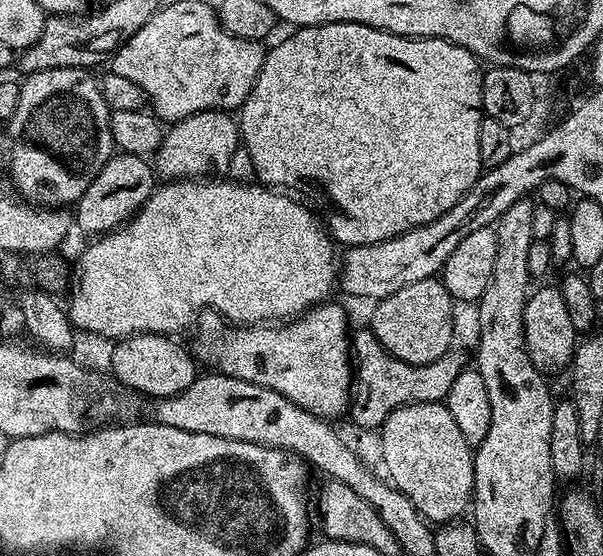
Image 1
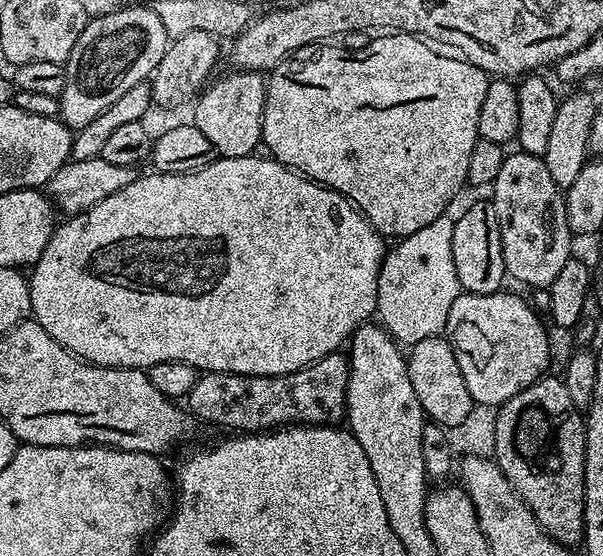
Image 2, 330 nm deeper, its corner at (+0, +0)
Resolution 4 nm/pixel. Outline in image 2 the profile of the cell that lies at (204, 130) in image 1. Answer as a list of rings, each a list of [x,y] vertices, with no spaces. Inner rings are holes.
[[[228,70],[225,76],[219,76],[217,75],[195,97],[194,105],[196,104],[196,109],[190,116],[191,123],[195,124],[198,130],[202,130],[202,134],[206,134],[206,138],[210,138],[213,149],[220,156],[251,156],[262,144],[265,77],[258,72],[241,72],[239,70]]]

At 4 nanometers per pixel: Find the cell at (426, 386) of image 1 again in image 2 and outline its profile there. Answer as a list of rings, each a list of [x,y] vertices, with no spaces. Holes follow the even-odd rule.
[[[335,351],[309,368],[281,376],[205,372],[197,379],[194,390],[190,390],[186,408],[197,421],[205,420],[220,428],[232,427],[237,433],[247,434],[292,426],[297,422],[339,425],[346,416],[347,395],[348,357]]]

